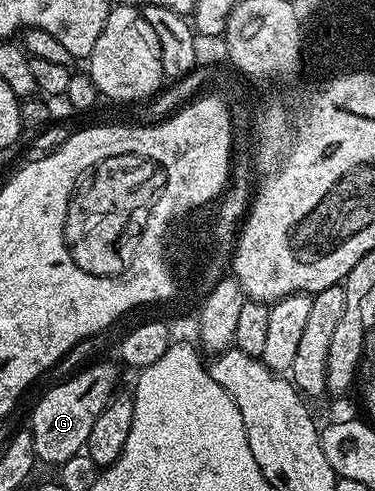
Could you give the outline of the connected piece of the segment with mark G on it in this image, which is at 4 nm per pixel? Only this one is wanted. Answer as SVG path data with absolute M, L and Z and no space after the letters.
M115 362L96 363L61 383L56 383L36 403L32 411L32 440L37 460L43 463L68 463L88 445L90 429L98 421L98 413L106 409L109 399L117 394Z

